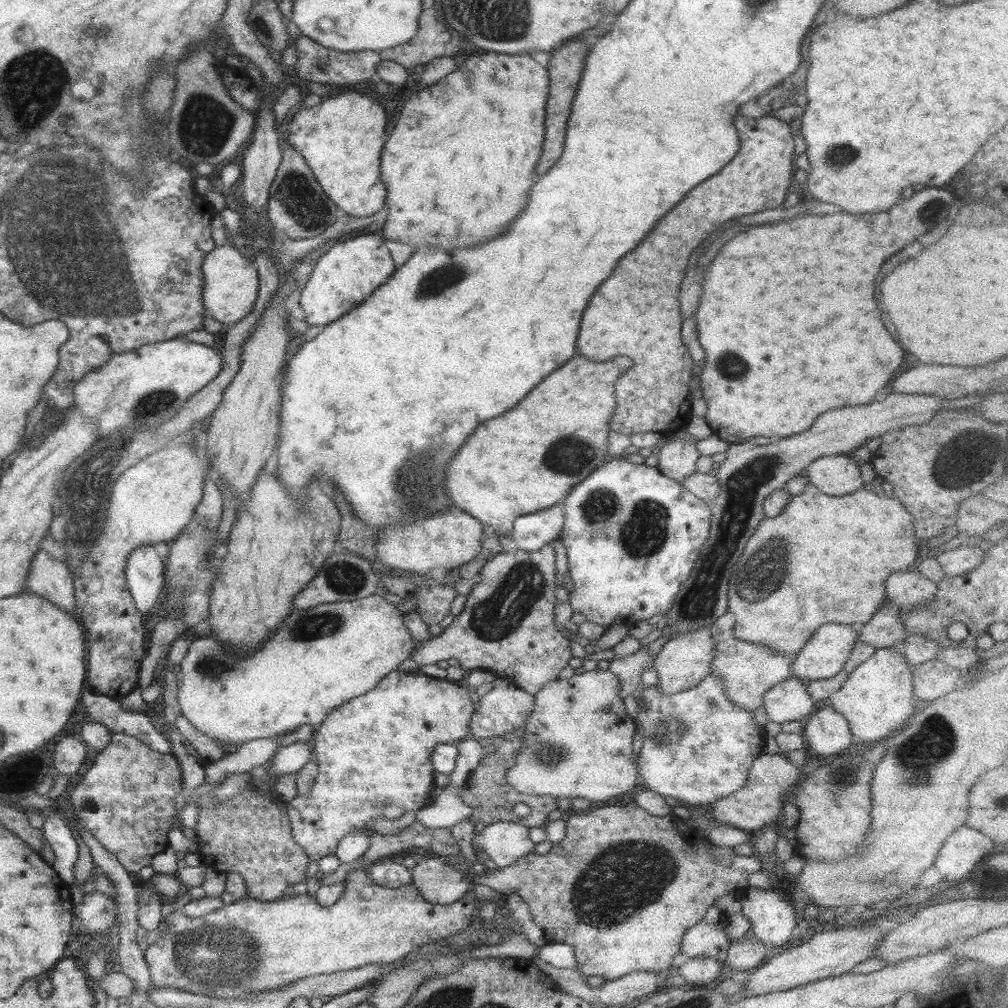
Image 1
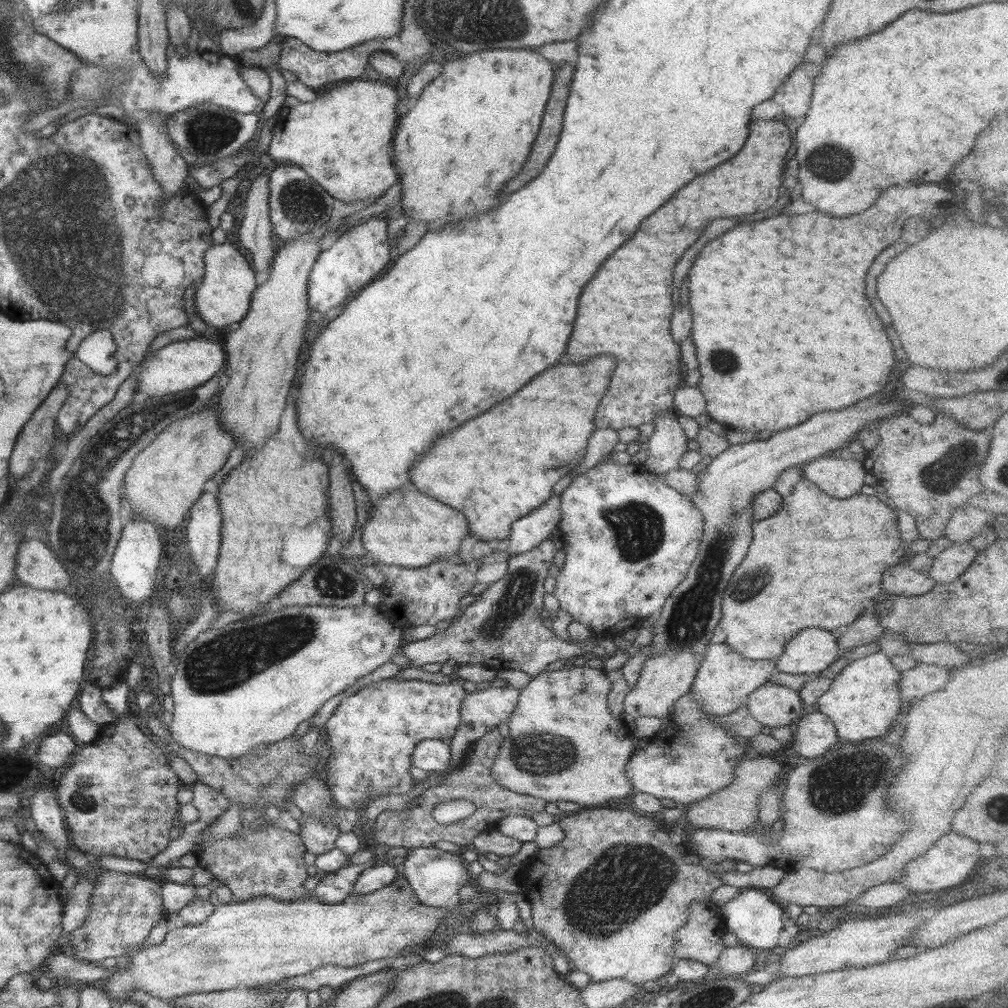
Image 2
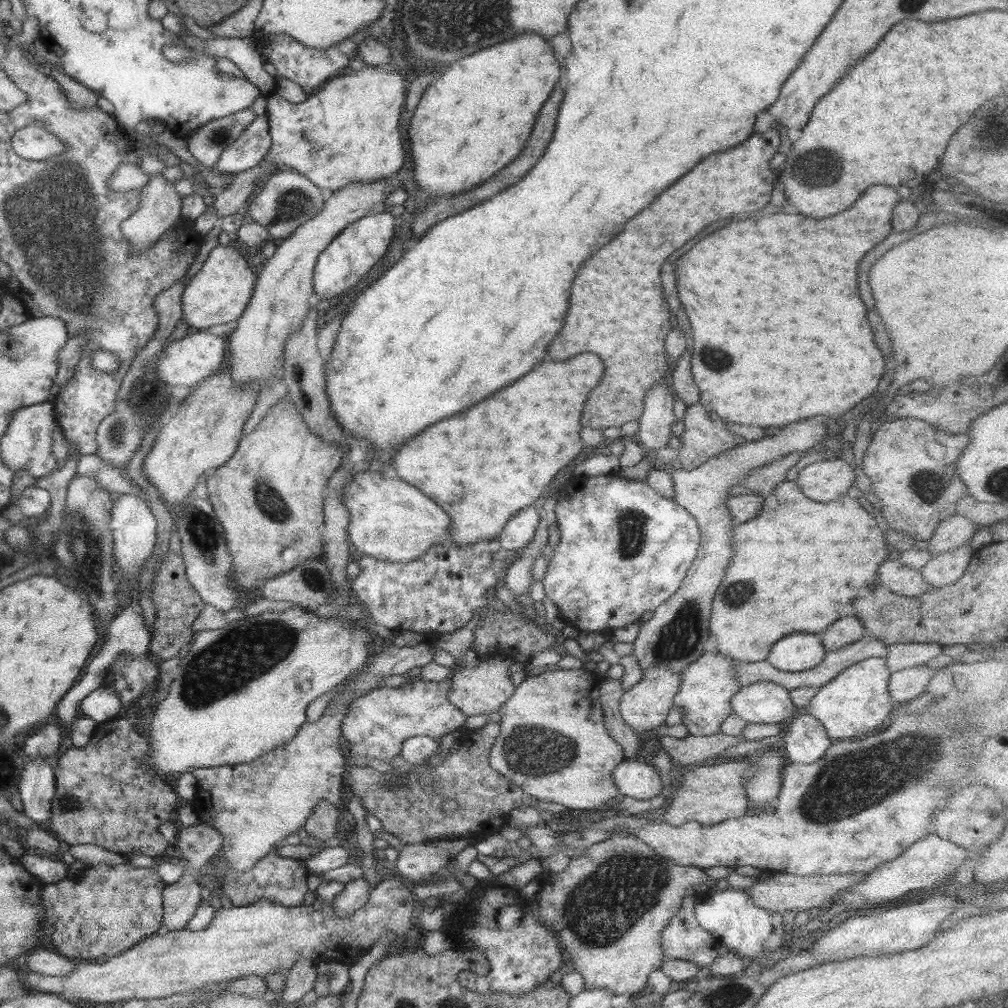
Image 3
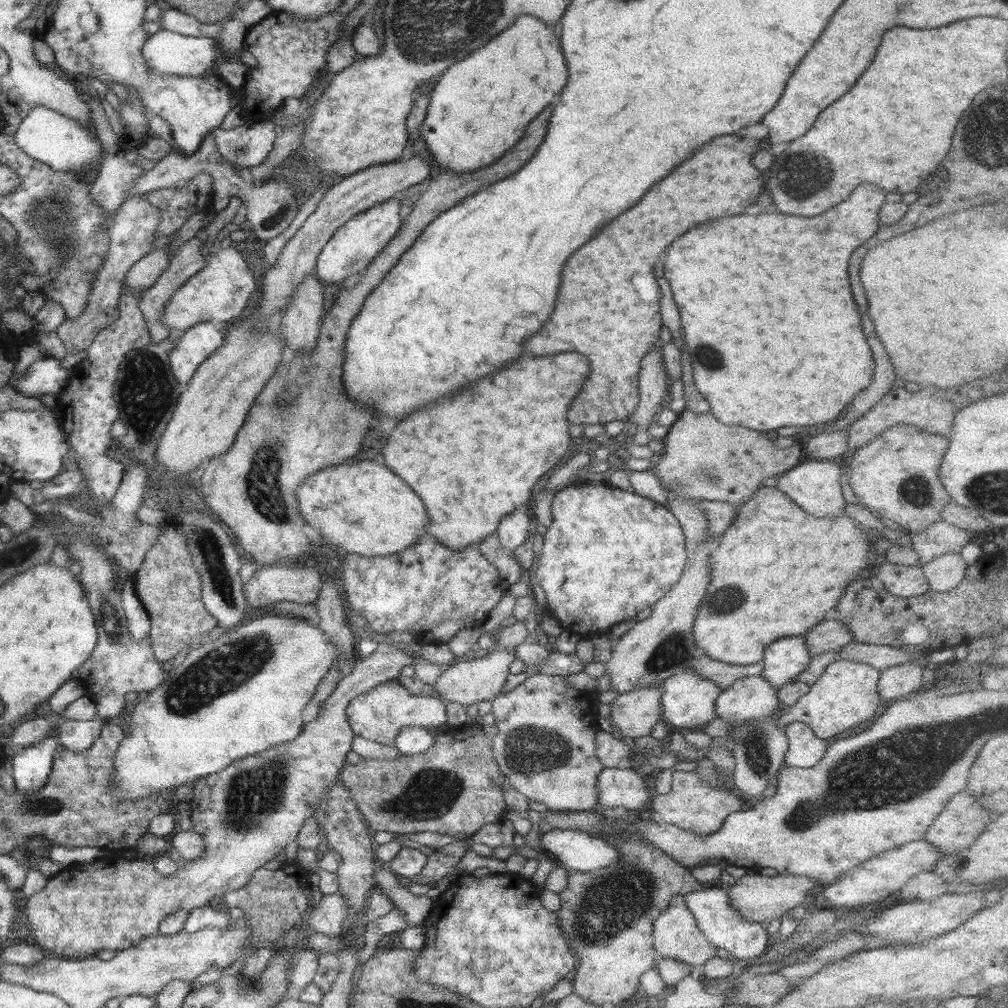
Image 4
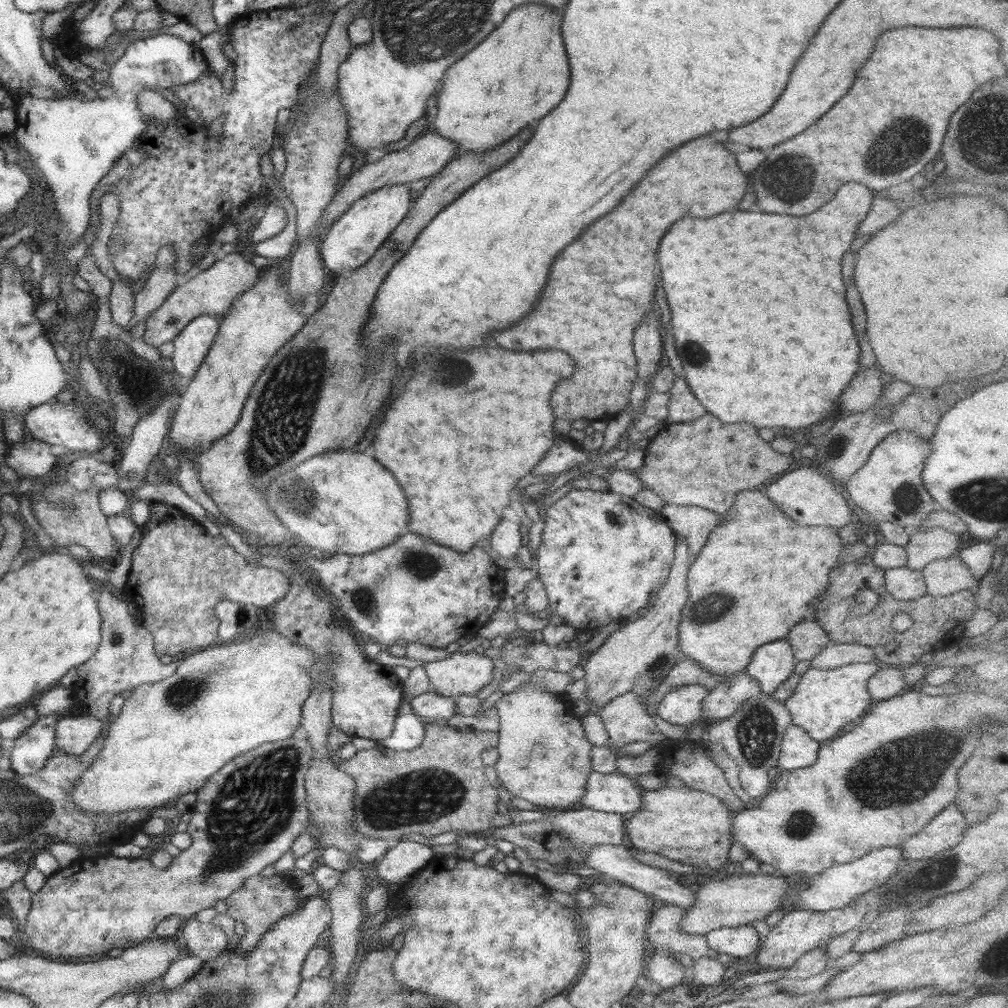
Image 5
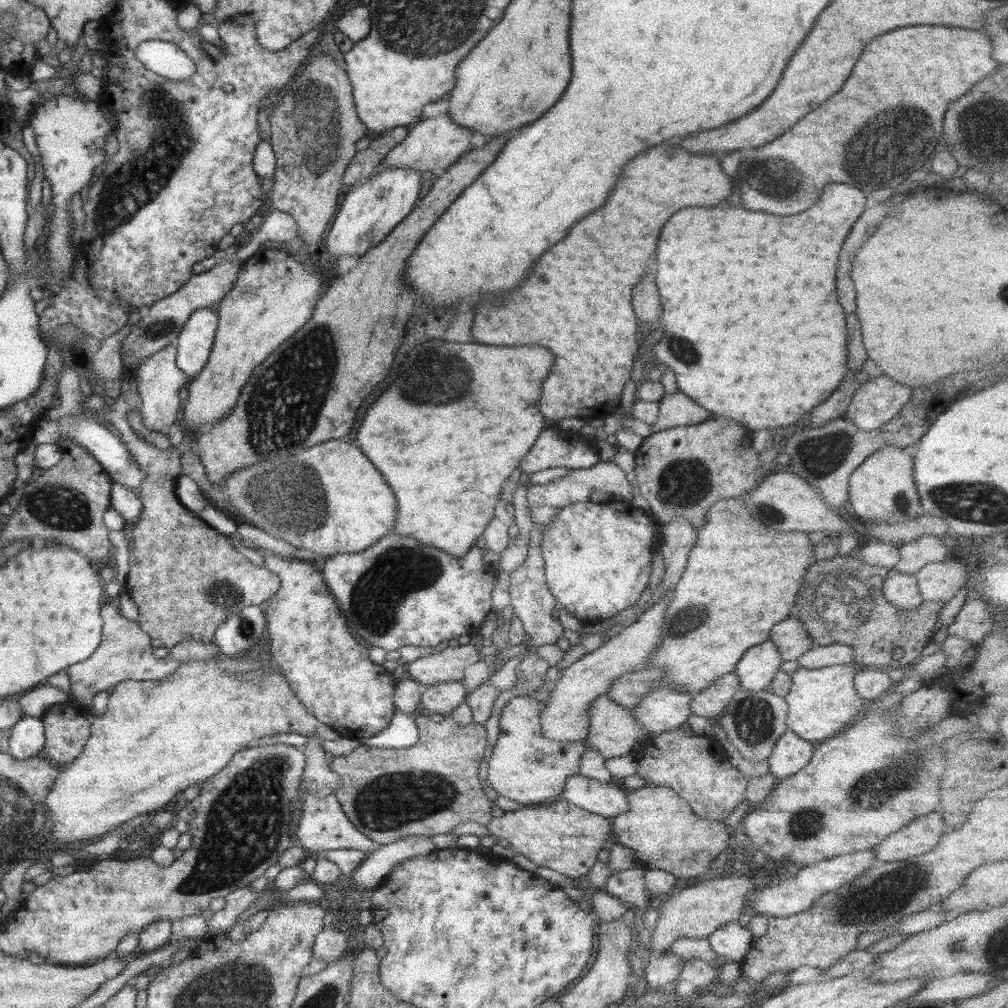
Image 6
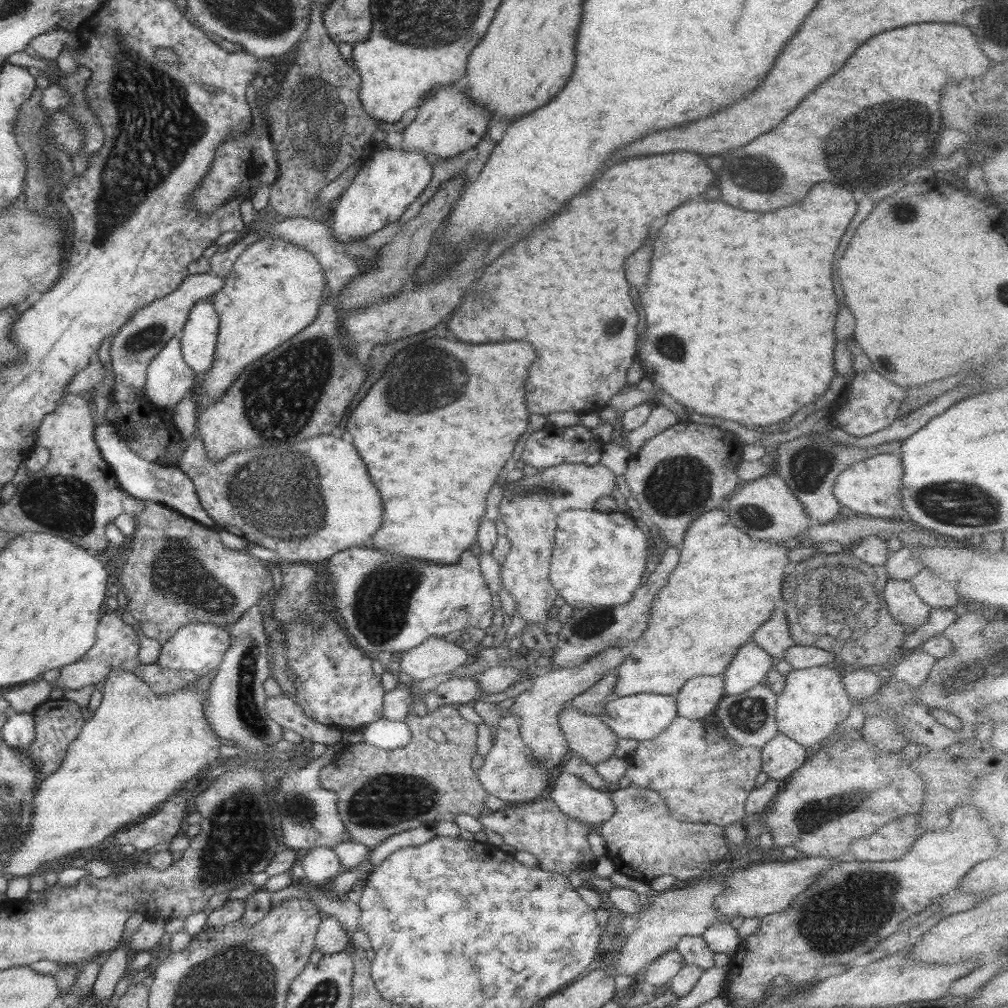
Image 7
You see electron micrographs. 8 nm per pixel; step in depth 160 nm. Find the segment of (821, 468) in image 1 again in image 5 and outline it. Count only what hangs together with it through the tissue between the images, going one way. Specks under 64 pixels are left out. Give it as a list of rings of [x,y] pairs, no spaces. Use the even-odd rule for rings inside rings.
[[[811,465],[788,472],[781,478],[777,477],[775,481],[765,485],[763,490],[786,516],[799,525],[830,526],[841,530],[847,524],[856,524],[861,518],[857,512],[852,511],[852,505],[842,497],[842,488]]]

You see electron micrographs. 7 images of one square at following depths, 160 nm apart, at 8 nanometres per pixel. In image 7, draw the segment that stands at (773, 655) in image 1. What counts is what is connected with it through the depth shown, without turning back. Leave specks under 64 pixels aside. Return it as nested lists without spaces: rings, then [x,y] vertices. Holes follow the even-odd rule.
[[[642,693],[639,695],[630,695],[623,697],[616,697],[605,704],[603,710],[598,716],[616,733],[620,739],[635,739],[637,741],[654,740],[658,738],[660,733],[666,730],[672,720],[679,714],[677,713],[676,696],[664,696],[656,693]]]

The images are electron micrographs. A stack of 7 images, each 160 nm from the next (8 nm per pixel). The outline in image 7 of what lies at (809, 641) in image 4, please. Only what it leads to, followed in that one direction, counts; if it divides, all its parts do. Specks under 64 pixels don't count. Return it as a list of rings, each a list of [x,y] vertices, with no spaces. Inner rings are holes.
[[[774,609],[767,622],[763,622],[755,632],[752,641],[760,645],[775,661],[784,658],[788,648],[795,645],[786,614],[780,609]]]

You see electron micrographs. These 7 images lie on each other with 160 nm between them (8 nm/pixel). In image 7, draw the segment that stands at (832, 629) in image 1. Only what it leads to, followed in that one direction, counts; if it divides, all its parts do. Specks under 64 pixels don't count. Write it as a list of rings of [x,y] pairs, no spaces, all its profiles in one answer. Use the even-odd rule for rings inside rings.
[[[753,641],[743,644],[722,674],[724,696],[737,695],[764,683],[766,675],[774,668],[774,663],[774,658],[760,645]]]

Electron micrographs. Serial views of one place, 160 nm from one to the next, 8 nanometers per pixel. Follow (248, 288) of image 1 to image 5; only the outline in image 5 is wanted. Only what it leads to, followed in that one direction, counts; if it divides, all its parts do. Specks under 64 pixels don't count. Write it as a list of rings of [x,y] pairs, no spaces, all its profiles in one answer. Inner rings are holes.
[[[235,253],[221,254],[219,259],[200,272],[196,278],[183,279],[165,301],[154,309],[144,324],[142,340],[153,347],[159,347],[164,342],[172,342],[192,320],[203,316],[221,318],[229,312],[238,295],[248,291],[258,281],[258,269],[248,260]]]

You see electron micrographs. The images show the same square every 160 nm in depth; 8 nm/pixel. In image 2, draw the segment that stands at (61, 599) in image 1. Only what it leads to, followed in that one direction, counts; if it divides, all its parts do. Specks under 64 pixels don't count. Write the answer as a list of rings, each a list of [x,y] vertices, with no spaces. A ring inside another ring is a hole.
[[[40,539],[23,540],[17,554],[17,562],[16,576],[22,584],[27,584],[38,590],[53,590],[54,592],[64,591],[64,588],[69,584],[68,572],[55,557],[55,552]]]

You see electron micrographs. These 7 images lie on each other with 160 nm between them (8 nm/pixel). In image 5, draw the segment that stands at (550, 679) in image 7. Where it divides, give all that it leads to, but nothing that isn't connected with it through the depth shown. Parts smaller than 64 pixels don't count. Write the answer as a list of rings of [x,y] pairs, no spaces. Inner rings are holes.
[[[677,538],[674,556],[668,580],[657,592],[656,602],[650,606],[648,613],[640,618],[629,619],[624,627],[612,633],[597,651],[592,652],[583,666],[586,670],[583,677],[588,684],[586,697],[592,700],[590,714],[597,714],[599,708],[608,704],[609,700],[627,692],[640,695],[649,688],[656,688],[678,662],[689,659],[680,650],[678,638],[682,608],[688,600],[688,566],[692,564],[684,538]]]

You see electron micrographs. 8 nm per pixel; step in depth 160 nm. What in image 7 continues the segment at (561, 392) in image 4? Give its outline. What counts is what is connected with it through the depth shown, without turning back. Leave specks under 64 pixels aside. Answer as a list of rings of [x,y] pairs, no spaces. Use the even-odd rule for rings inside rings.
[[[428,338],[396,354],[384,376],[348,418],[354,446],[384,500],[382,528],[374,536],[376,548],[447,565],[456,563],[466,549],[476,545],[478,522],[486,510],[486,494],[528,426],[524,384],[534,360],[536,350],[528,342],[464,344],[446,338]]]

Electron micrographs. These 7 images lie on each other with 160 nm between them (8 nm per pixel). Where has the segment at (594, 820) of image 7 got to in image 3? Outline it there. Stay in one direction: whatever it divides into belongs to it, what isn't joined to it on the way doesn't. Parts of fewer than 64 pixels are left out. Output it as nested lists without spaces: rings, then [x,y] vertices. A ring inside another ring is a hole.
[[[641,757],[634,760],[623,760],[612,771],[612,780],[614,780],[615,785],[618,787],[619,794],[623,794],[624,797],[629,796],[628,798],[634,798],[634,800],[649,800],[658,796],[662,793],[662,784],[664,784],[655,766],[649,765]]]

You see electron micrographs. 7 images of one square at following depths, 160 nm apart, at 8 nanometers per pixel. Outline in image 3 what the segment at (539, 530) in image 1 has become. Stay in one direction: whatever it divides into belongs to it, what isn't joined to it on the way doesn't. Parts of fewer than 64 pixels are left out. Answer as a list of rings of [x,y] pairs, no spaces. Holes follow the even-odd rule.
[[[528,506],[512,516],[506,523],[502,535],[497,539],[502,548],[520,552],[536,535],[538,525],[541,521],[539,512],[534,506]]]

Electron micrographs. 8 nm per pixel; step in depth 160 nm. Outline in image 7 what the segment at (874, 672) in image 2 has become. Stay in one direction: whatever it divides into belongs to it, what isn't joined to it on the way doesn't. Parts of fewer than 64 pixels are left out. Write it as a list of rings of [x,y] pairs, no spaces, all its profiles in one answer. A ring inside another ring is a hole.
[[[838,666],[792,669],[787,674],[784,690],[777,695],[775,717],[778,730],[805,749],[824,744],[834,739],[834,730],[848,718],[853,706],[851,699],[844,688]]]

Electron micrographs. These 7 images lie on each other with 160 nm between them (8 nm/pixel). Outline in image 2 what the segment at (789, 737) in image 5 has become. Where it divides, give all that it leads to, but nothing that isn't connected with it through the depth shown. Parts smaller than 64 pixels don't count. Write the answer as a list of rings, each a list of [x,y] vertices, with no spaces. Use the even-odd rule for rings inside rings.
[[[820,711],[800,717],[793,730],[793,738],[788,746],[804,758],[824,756],[832,746],[842,742],[836,736],[834,723]]]

